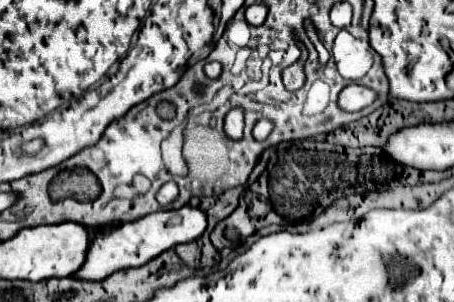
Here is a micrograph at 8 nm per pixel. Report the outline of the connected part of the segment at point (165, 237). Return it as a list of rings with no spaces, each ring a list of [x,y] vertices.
[[[184,205],[182,209],[174,209],[174,211],[150,213],[132,223],[122,223],[120,227],[114,227],[106,233],[98,233],[98,237],[90,241],[86,251],[86,261],[76,273],[72,273],[72,279],[102,281],[116,271],[122,271],[128,267],[140,267],[148,263],[150,259],[158,257],[166,249],[198,239],[204,233],[204,229],[206,229],[206,215],[200,209],[194,209],[190,205]]]

